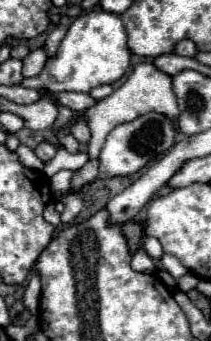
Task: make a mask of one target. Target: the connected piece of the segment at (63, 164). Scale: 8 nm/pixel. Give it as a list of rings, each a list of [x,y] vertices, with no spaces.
[[[58,148],[56,156],[44,166],[44,174],[48,178],[52,178],[58,170],[80,170],[84,164],[88,162],[88,154],[76,154],[76,156],[70,156],[70,152],[66,152],[64,148]]]

